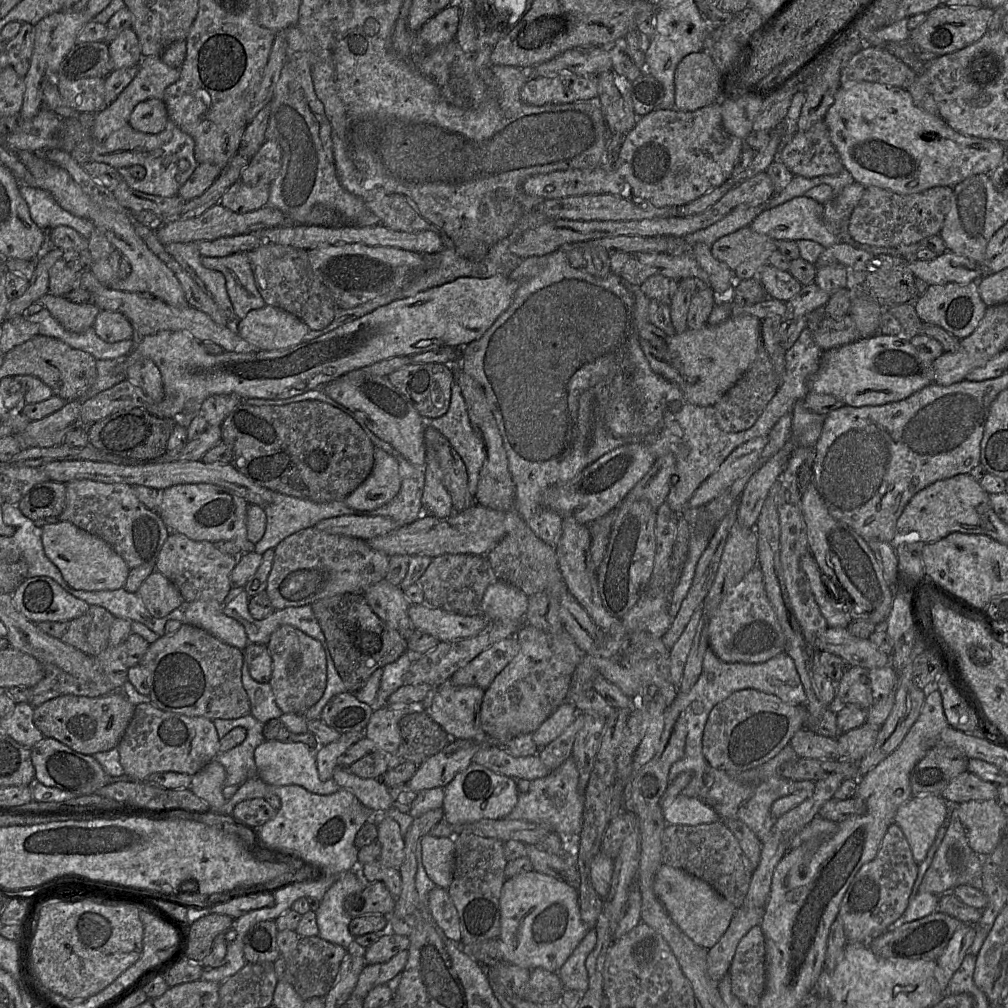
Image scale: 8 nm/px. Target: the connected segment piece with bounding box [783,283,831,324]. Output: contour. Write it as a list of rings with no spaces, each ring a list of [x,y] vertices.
[[[814,283],[803,286],[797,295],[785,302],[787,312],[783,317],[783,322],[788,324],[812,311],[824,309],[830,296]]]

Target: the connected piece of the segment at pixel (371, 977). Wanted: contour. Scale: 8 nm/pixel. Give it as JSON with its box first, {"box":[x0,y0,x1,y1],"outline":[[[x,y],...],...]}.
{"box":[350,950,408,999],"outline":[[[408,950],[399,952],[386,963],[367,964],[362,970],[357,985],[350,997],[365,999],[370,990],[387,984],[398,973],[403,972],[408,959]]]}

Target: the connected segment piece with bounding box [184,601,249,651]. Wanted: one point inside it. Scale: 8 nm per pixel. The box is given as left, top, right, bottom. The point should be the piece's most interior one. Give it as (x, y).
(208, 615)

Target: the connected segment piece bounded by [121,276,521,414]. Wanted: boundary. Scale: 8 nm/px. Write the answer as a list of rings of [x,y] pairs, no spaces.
[[[493,276],[488,279],[458,278],[452,282],[422,291],[415,296],[397,299],[374,311],[317,338],[306,340],[295,346],[278,350],[258,350],[249,353],[223,352],[209,354],[203,343],[182,331],[160,331],[138,338],[133,351],[121,360],[127,367],[139,358],[150,359],[159,369],[165,395],[183,397],[186,411],[200,411],[201,403],[209,396],[236,393],[243,399],[286,399],[312,389],[322,388],[341,376],[371,365],[375,362],[398,356],[425,353],[443,347],[463,348],[479,339],[510,306],[521,282],[509,276]]]

